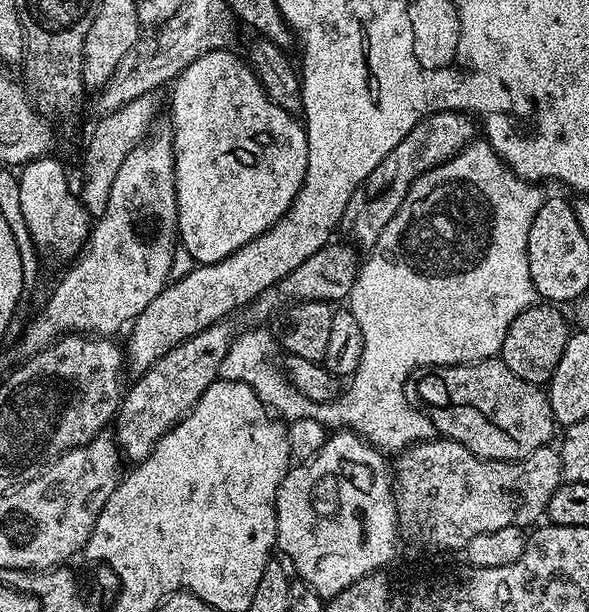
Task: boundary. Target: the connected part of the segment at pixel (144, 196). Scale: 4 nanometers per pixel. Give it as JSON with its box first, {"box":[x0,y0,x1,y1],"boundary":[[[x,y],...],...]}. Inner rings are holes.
{"box":[25,127,178,353],"boundary":[[[167,127],[159,128],[136,144],[126,154],[122,166],[118,166],[106,210],[91,225],[88,239],[75,261],[77,264],[57,282],[44,309],[28,324],[25,353],[40,352],[69,334],[115,337],[115,332],[119,328],[127,329],[169,283],[178,251],[178,202],[172,137]],[[144,224],[151,225],[148,246],[142,246],[136,237],[136,228]]]}

